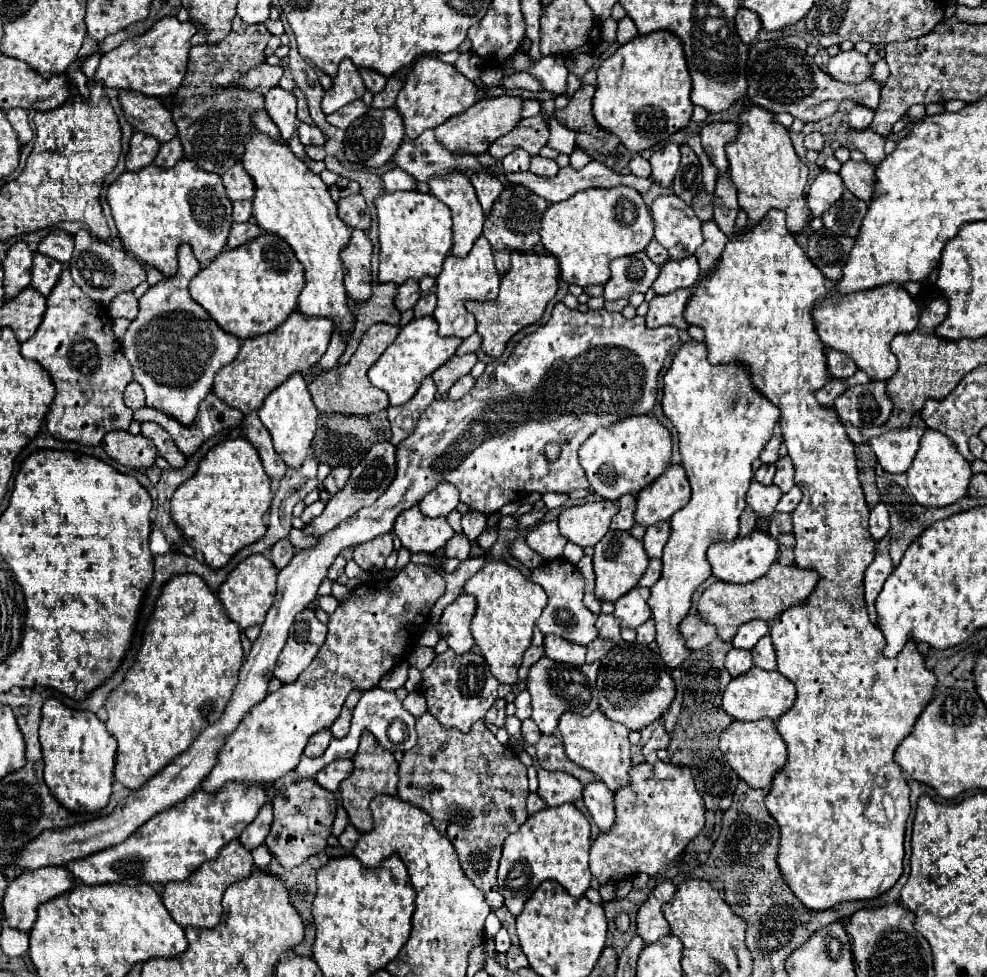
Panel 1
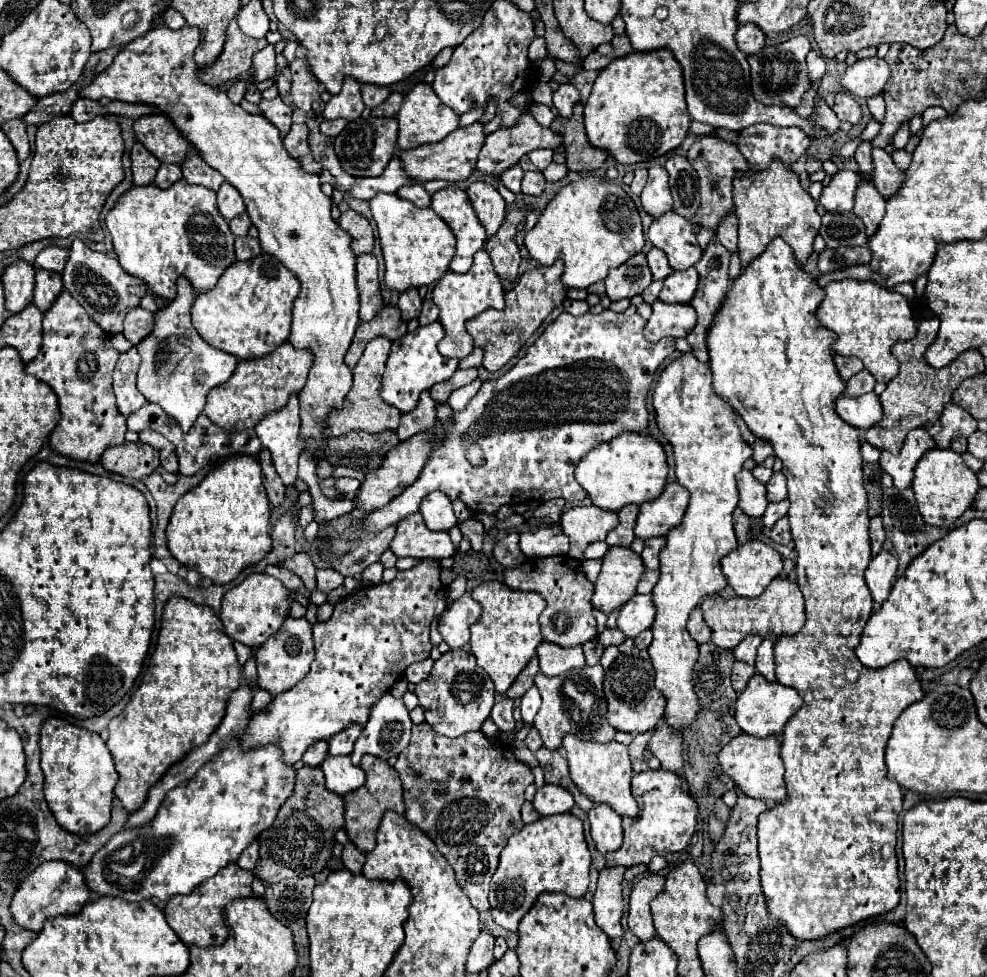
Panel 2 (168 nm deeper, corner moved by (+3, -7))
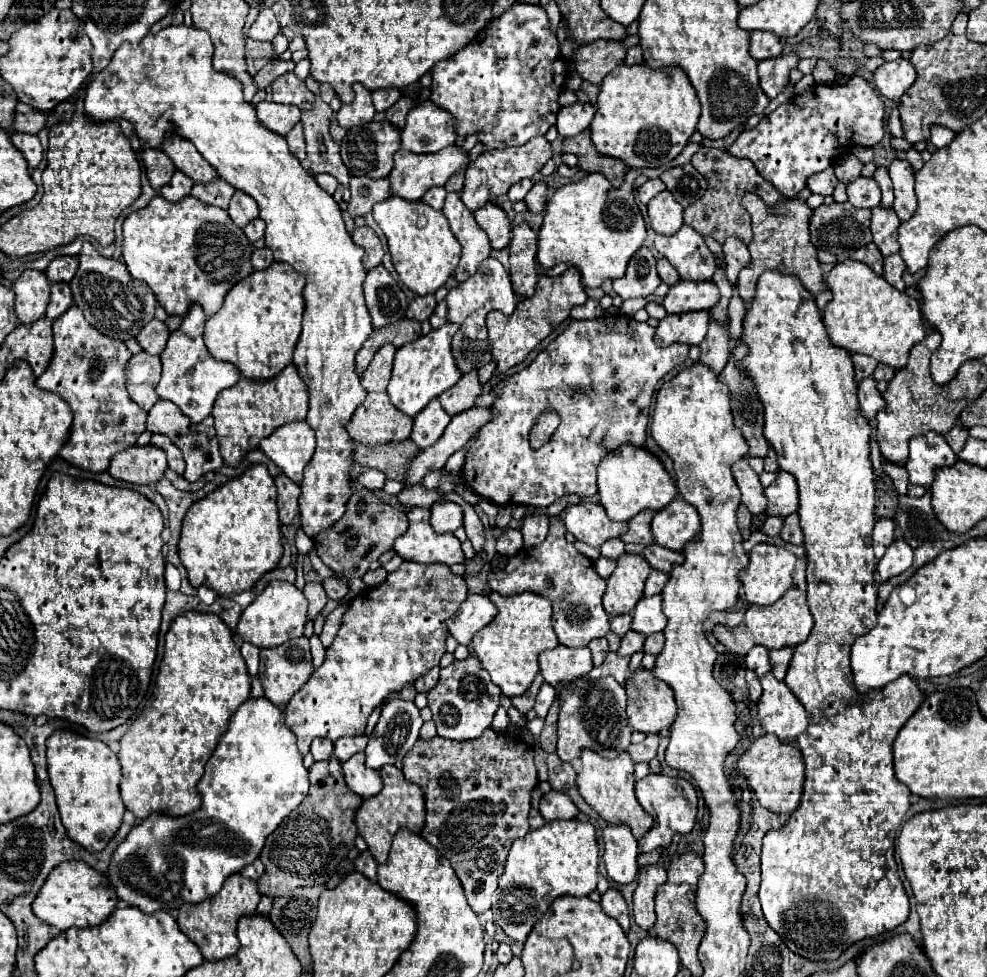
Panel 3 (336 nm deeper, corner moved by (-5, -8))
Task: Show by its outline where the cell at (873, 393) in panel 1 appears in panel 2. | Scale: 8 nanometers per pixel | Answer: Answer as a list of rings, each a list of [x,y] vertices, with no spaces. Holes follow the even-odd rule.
[[[867,393],[859,397],[841,395],[837,399],[837,413],[843,421],[847,421],[849,425],[861,431],[865,431],[869,425],[875,425],[883,417],[883,409],[875,393]]]

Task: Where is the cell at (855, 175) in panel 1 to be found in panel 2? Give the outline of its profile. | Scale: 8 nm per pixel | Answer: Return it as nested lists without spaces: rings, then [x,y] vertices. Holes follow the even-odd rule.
[[[861,181],[861,191],[857,191],[857,201],[855,201],[853,211],[865,223],[867,237],[873,237],[873,233],[877,231],[877,227],[885,215],[885,199],[873,187],[873,183]]]

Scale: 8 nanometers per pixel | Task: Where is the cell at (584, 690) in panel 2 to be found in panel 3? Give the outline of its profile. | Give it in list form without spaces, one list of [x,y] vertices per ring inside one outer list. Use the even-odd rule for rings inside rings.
[[[589,676],[571,680],[569,684],[557,686],[559,720],[557,720],[557,754],[561,760],[571,762],[579,758],[581,748],[591,748],[605,758],[615,758],[619,752],[627,750],[631,728],[627,726],[625,688],[613,678],[605,676],[591,680]]]

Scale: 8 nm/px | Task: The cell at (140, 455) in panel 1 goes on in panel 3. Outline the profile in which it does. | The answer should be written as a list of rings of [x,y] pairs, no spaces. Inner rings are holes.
[[[153,444],[131,446],[113,456],[109,474],[113,478],[131,482],[131,484],[155,484],[163,478],[167,470],[167,458],[161,448]]]

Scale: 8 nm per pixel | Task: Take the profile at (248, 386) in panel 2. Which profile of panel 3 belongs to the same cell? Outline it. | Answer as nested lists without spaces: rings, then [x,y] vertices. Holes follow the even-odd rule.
[[[295,364],[285,366],[277,378],[257,382],[251,378],[241,378],[235,386],[223,390],[213,406],[213,420],[215,420],[215,430],[221,446],[221,456],[229,466],[239,466],[241,458],[259,446],[259,442],[269,436],[275,428],[303,420],[307,416],[307,406],[309,406],[309,392],[303,376],[299,374]]]

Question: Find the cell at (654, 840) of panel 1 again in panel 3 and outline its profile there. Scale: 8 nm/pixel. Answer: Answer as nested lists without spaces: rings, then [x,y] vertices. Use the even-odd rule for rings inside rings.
[[[649,774],[635,784],[635,794],[639,804],[651,818],[655,820],[651,830],[639,840],[639,852],[651,852],[651,850],[661,850],[667,848],[673,842],[673,836],[687,836],[695,828],[695,818],[697,818],[697,792],[687,782],[685,778],[671,778],[663,774]]]

